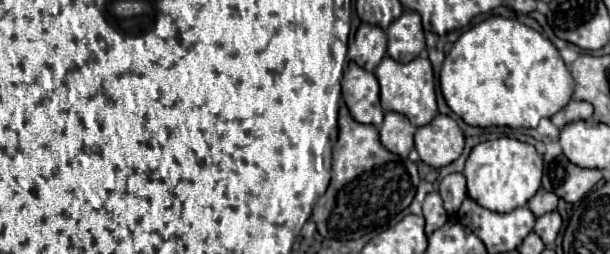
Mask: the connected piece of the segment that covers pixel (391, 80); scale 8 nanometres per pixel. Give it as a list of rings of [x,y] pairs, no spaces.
[[[389,55],[383,57],[375,75],[381,85],[381,105],[385,111],[397,111],[405,115],[415,127],[427,125],[437,115],[437,99],[435,99],[435,79],[429,59],[415,57],[409,63],[399,63]]]

